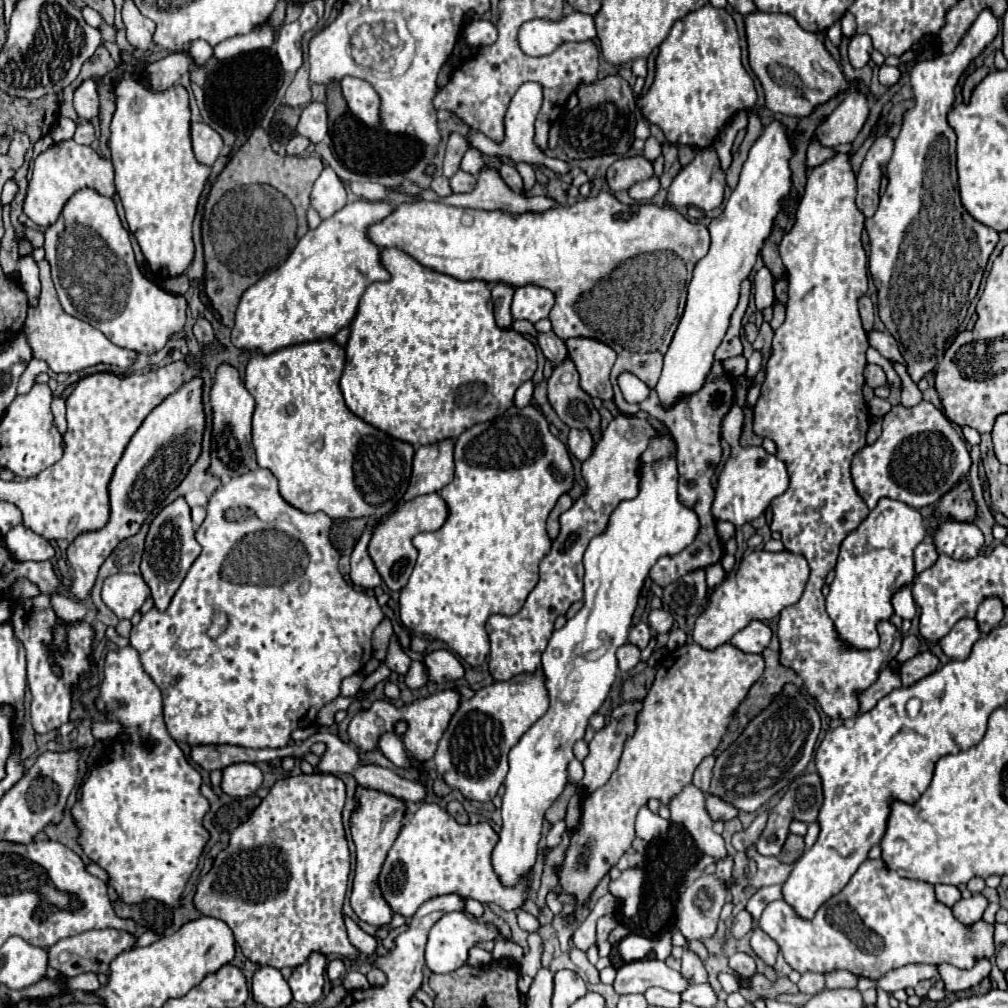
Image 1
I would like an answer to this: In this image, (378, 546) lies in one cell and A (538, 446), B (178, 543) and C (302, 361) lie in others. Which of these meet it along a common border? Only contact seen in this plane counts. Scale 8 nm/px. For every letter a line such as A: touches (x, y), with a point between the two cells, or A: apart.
A: touches (426, 531)
B: apart
C: touches (388, 513)

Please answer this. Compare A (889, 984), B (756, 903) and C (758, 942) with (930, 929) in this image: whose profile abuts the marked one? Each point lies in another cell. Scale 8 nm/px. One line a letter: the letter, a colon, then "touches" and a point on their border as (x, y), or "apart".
A: touches (905, 965)
B: touches (766, 905)
C: touches (769, 936)

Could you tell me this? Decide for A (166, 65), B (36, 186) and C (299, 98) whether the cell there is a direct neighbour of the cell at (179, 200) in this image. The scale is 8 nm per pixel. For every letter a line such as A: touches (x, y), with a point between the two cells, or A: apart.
A: touches (157, 91)
B: touches (113, 174)
C: apart

